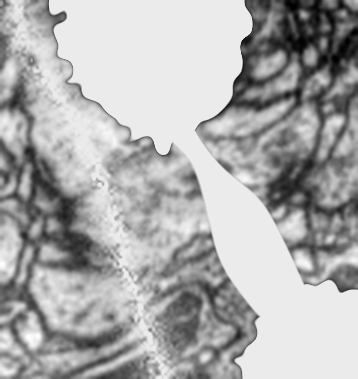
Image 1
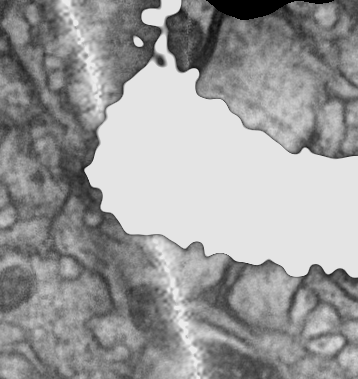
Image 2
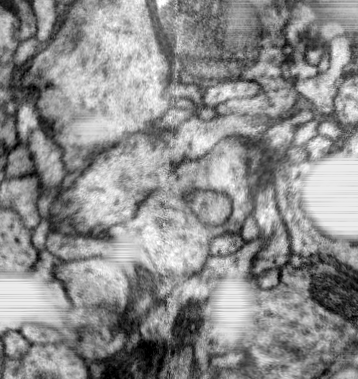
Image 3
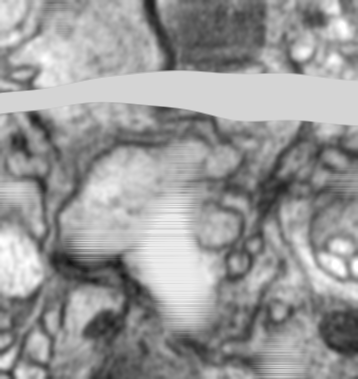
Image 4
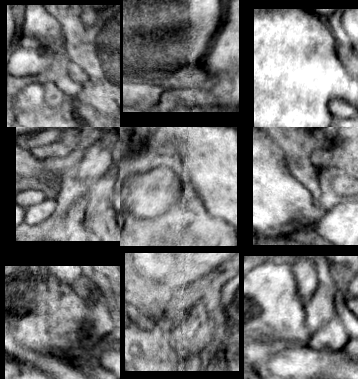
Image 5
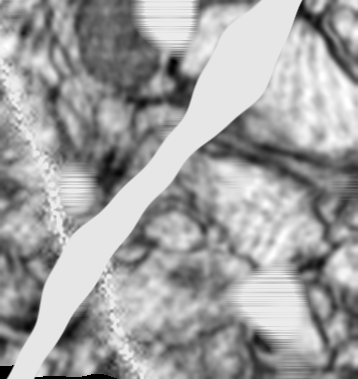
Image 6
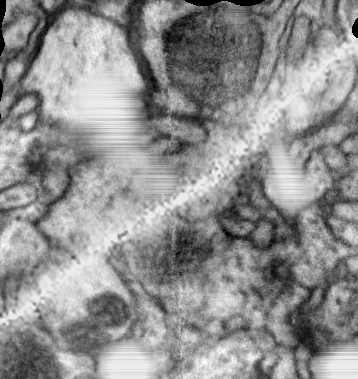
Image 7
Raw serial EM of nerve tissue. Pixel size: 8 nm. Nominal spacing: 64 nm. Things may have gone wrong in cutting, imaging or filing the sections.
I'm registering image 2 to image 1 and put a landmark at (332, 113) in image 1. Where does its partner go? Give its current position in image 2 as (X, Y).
(45, 134)

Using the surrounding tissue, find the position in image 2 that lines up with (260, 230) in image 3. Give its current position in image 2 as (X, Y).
(82, 216)

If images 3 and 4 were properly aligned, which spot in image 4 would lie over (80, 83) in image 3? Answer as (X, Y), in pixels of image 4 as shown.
(73, 70)

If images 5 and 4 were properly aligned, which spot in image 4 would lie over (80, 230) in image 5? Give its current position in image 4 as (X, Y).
(288, 279)

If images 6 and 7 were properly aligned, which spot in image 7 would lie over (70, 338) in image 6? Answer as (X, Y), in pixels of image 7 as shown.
(298, 348)

